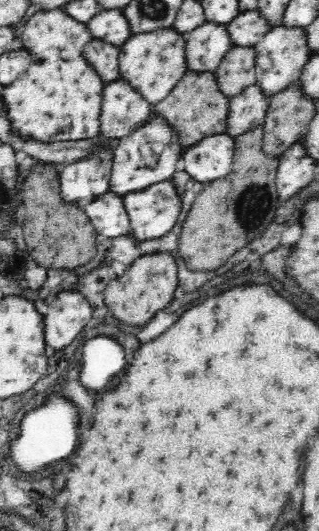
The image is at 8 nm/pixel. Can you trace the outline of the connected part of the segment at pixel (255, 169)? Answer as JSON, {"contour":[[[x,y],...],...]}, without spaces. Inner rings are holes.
{"contour":[[[262,127],[235,138],[233,170],[222,179],[209,181],[197,194],[182,224],[175,253],[191,272],[213,272],[251,240],[261,236],[277,213],[276,172],[278,159],[263,154]]]}

